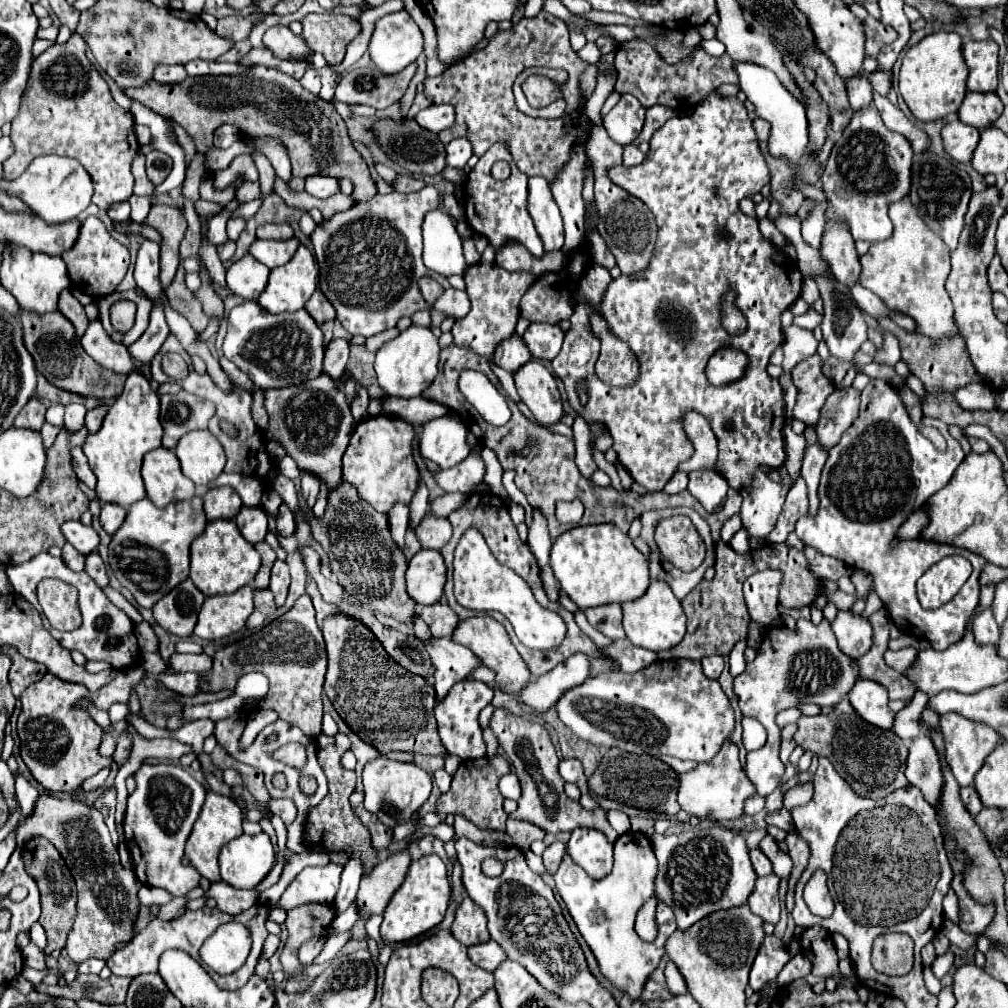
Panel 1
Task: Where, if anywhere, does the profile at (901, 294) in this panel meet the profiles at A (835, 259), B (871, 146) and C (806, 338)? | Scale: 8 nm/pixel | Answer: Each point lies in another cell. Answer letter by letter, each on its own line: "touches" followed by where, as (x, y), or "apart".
A: touches (861, 268)
B: touches (889, 219)
C: apart

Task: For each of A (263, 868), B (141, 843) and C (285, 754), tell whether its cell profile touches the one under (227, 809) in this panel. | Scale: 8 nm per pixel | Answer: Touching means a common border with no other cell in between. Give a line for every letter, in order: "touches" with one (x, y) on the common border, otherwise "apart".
A: touches (219, 854)
B: touches (194, 822)
C: apart

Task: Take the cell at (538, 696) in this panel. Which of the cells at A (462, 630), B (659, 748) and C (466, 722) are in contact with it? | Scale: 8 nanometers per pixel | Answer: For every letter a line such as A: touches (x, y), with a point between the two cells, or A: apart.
A: touches (525, 684)
B: touches (568, 690)
C: apart

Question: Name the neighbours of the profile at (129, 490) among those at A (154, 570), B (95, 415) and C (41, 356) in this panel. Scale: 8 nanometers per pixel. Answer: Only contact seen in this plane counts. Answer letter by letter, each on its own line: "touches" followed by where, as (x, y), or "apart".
A: touches (135, 502)
B: touches (101, 424)
C: touches (123, 388)

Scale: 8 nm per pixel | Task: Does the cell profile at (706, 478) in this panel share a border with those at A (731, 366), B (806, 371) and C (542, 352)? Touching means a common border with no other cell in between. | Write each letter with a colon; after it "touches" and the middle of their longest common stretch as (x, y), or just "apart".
A: apart
B: apart
C: apart

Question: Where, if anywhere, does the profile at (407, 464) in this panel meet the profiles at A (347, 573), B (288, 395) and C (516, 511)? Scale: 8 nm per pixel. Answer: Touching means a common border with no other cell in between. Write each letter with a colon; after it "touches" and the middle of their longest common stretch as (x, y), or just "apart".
A: touches (364, 500)
B: touches (344, 453)
C: apart

